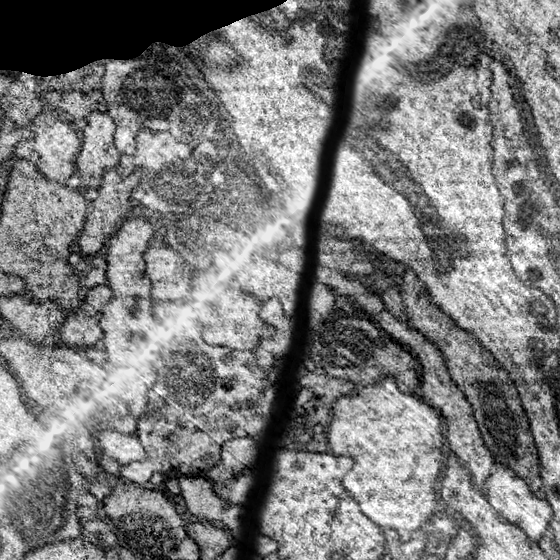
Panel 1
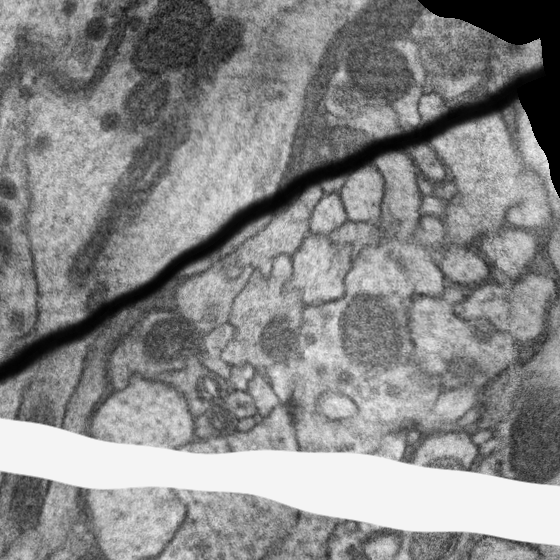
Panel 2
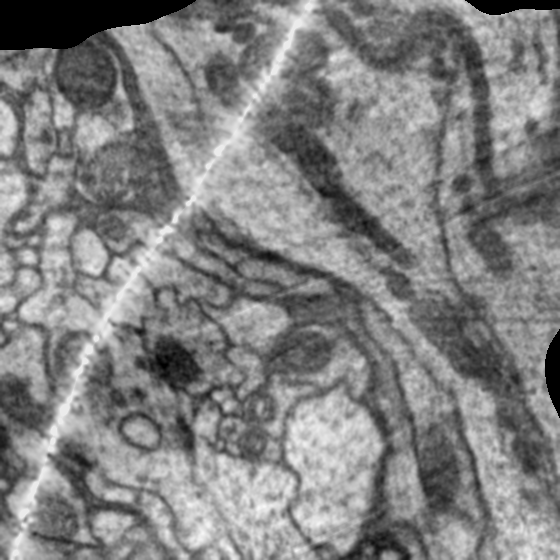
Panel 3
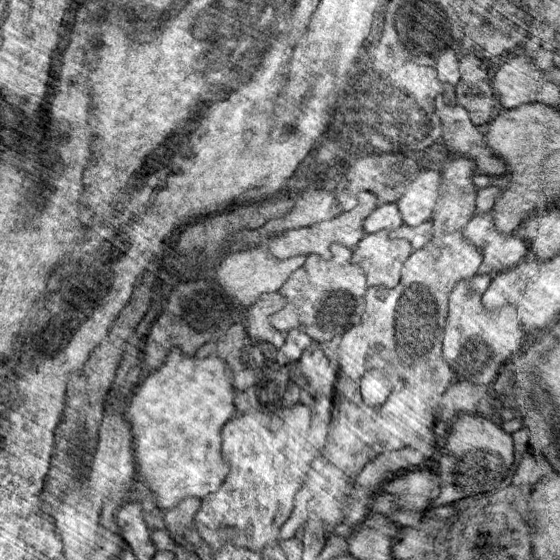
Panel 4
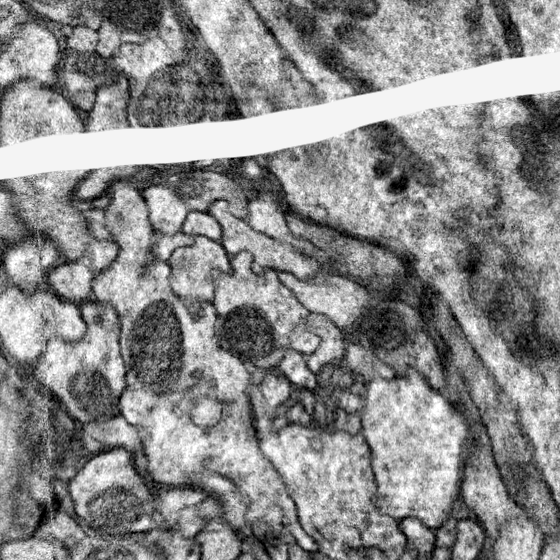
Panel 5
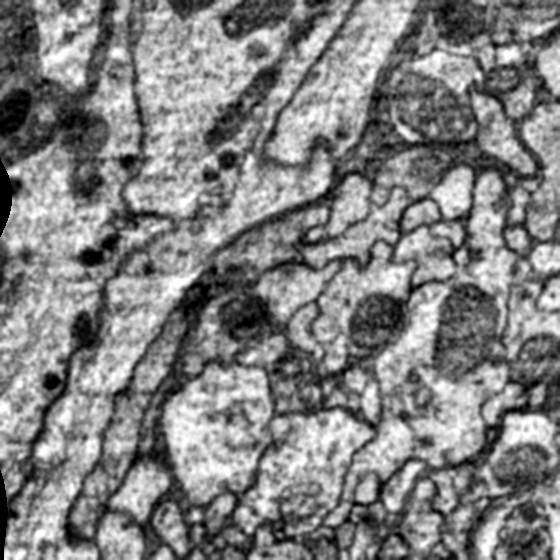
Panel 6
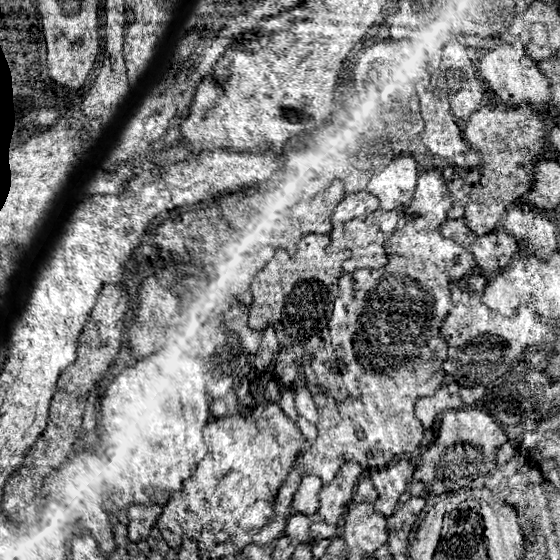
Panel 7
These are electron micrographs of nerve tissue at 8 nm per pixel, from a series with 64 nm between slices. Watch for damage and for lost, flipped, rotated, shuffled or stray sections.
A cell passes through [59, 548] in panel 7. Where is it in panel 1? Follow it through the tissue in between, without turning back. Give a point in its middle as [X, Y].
[510, 494]

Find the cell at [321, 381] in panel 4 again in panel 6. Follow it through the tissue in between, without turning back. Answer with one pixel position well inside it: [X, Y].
[354, 379]

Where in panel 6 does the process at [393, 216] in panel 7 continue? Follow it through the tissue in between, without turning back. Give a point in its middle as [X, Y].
[455, 231]

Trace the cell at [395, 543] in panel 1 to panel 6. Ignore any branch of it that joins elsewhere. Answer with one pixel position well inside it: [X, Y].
[224, 505]

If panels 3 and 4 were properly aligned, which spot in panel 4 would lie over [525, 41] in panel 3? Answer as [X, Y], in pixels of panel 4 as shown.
[19, 9]

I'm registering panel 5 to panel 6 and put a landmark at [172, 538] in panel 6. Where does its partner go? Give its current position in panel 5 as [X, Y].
[466, 556]

